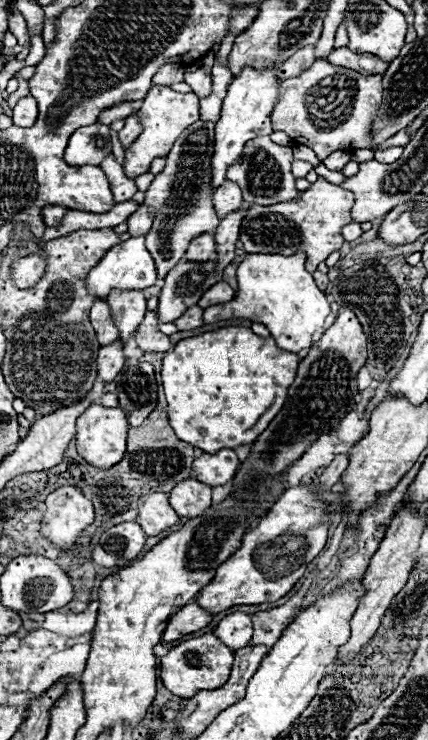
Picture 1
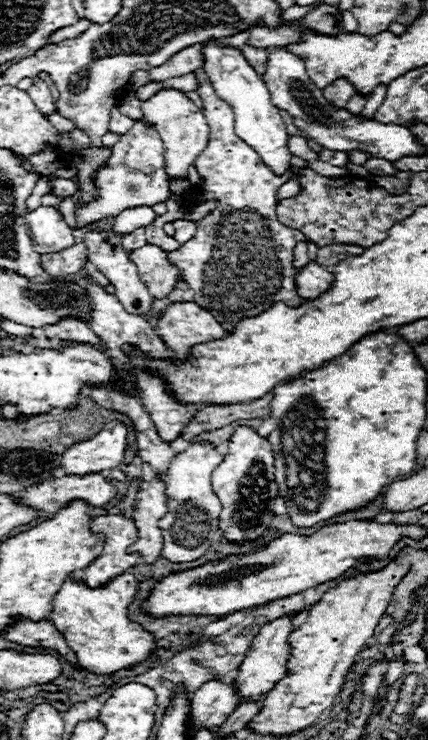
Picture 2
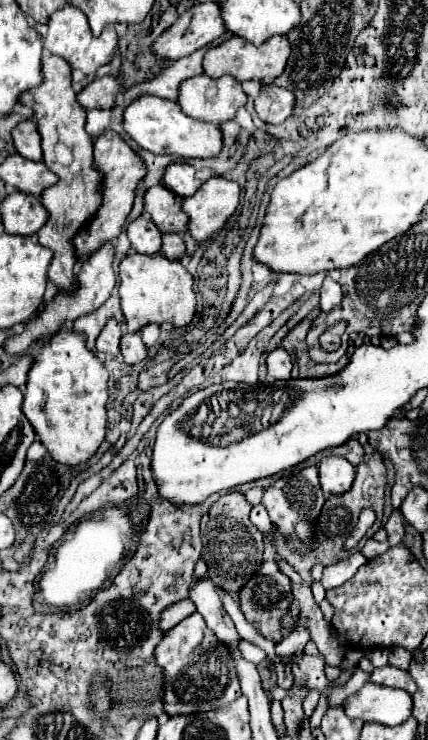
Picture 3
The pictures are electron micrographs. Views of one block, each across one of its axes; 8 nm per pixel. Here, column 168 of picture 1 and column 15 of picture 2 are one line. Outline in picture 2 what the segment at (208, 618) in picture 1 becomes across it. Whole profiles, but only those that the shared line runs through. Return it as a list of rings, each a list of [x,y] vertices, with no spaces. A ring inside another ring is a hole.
[[[20,618],[16,620],[12,626],[8,626],[4,632],[2,632],[2,638],[6,640],[12,640],[16,644],[22,644],[22,646],[42,646],[42,648],[52,648],[56,650],[60,656],[64,656],[70,664],[74,664],[76,668],[80,668],[74,652],[66,646],[66,640],[58,634],[58,630],[52,626],[52,622],[48,620],[26,620],[26,618]]]

